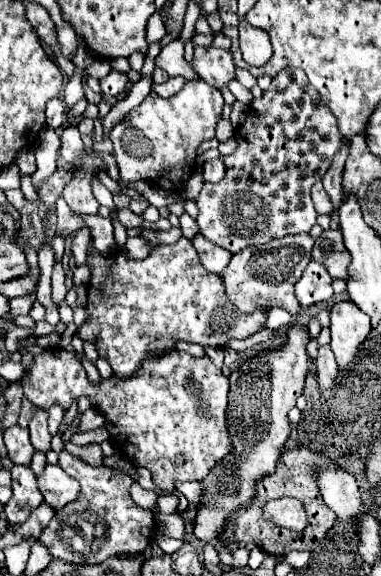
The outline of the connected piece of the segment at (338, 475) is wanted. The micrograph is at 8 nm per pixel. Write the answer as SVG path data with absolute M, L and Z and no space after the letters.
M315 469L317 487L327 507L331 507L339 519L353 519L361 513L363 501L357 481L345 469Z

